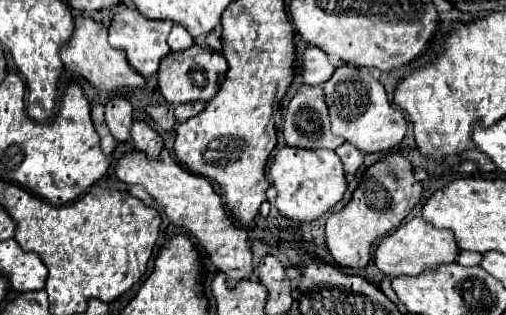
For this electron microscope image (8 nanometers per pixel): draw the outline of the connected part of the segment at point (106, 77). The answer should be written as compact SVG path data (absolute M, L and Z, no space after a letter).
M74 18L74 32L68 42L60 48L60 58L74 76L84 76L98 90L114 90L120 86L144 86L144 76L140 76L126 60L126 54L108 44L108 28L92 18Z

